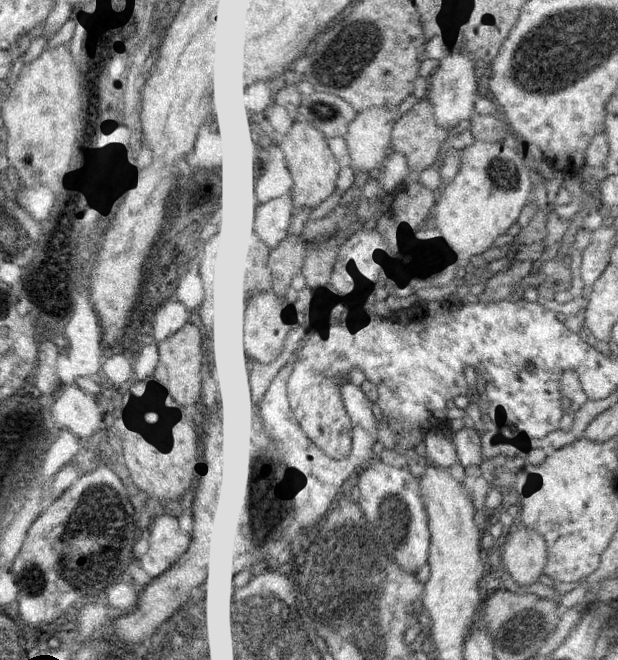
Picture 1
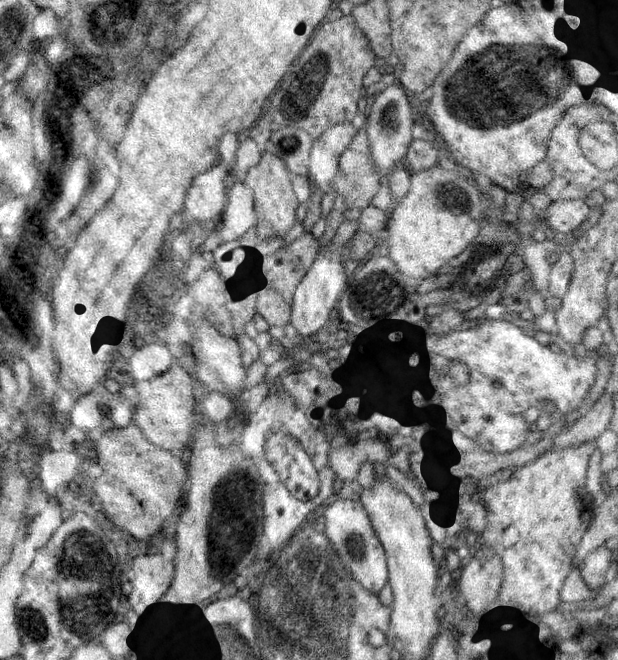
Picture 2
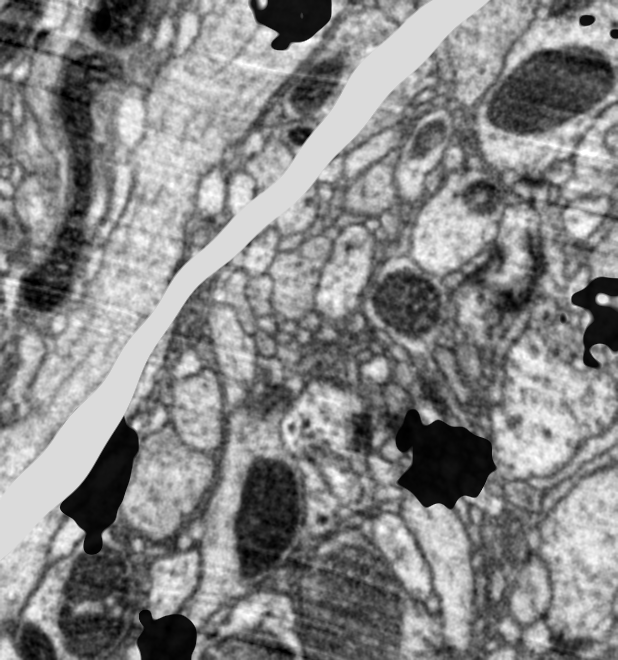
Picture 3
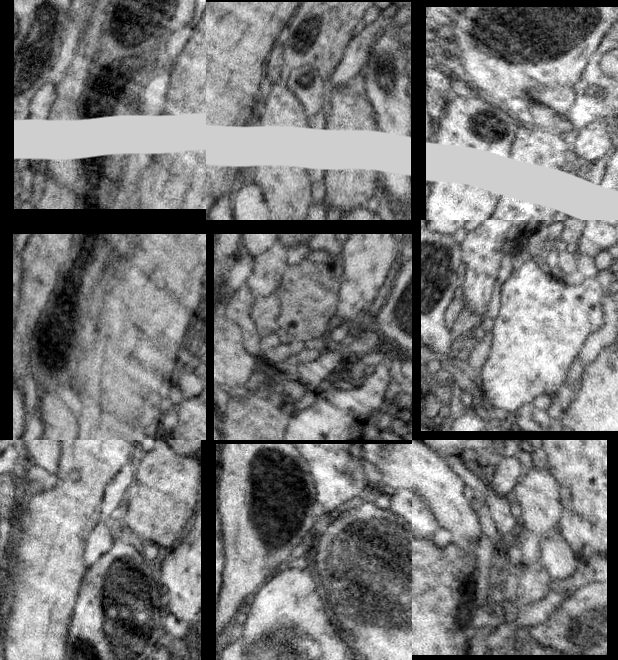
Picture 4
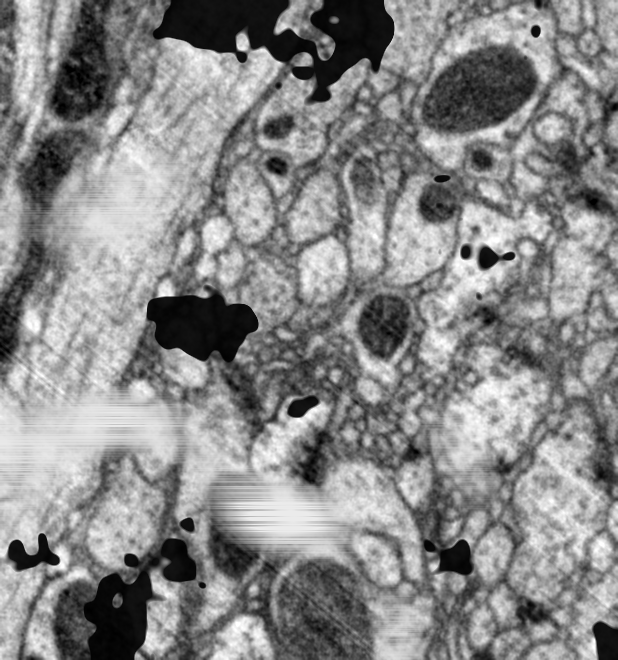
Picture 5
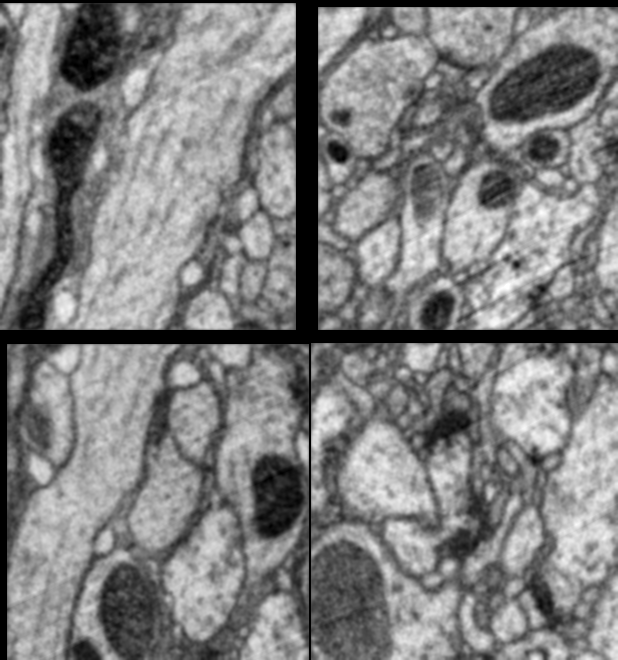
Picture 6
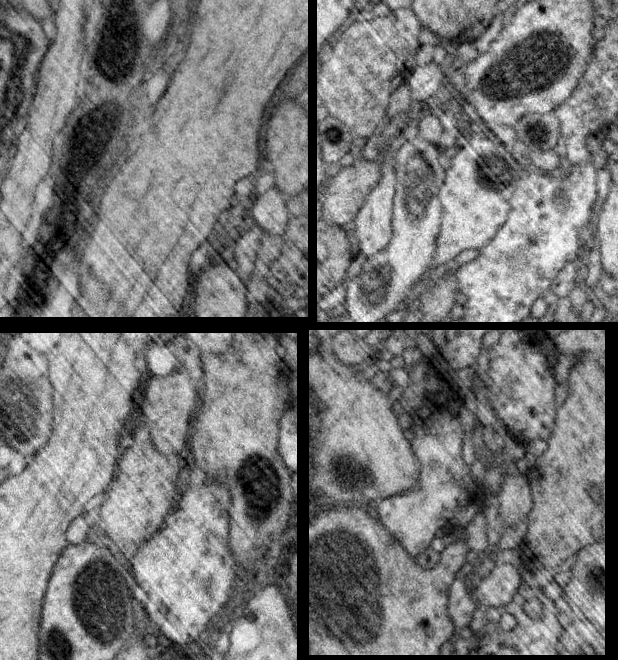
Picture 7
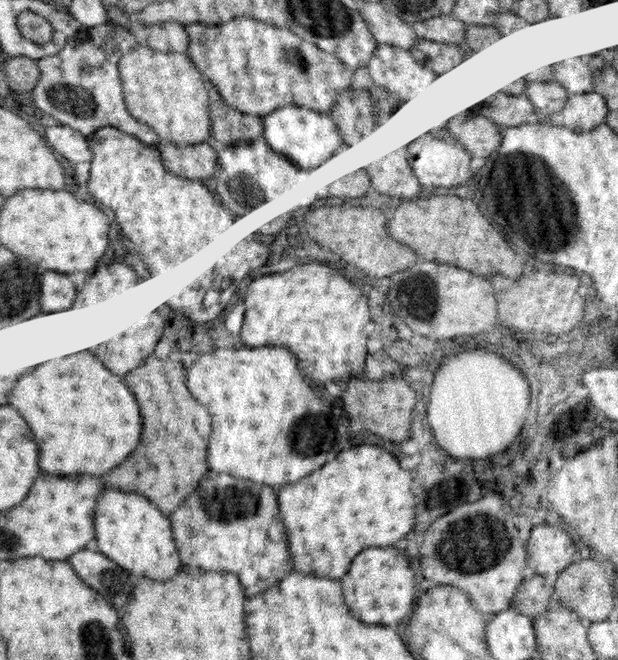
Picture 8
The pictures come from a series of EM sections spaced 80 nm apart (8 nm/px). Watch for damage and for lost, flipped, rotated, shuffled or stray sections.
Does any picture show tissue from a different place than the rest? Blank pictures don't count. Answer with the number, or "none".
8

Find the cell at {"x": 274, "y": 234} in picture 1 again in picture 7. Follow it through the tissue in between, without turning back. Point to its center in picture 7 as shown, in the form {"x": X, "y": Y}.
{"x": 270, "y": 214}

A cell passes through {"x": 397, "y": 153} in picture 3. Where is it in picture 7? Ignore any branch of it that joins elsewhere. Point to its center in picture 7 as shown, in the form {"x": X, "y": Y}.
{"x": 345, "y": 193}

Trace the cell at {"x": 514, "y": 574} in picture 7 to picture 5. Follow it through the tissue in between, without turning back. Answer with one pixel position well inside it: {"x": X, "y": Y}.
{"x": 482, "y": 629}

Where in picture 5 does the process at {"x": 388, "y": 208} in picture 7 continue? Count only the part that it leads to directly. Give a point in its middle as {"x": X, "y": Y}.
{"x": 324, "y": 269}

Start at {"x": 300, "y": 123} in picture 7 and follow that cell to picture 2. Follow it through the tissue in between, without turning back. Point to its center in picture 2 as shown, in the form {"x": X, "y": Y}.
{"x": 275, "y": 204}

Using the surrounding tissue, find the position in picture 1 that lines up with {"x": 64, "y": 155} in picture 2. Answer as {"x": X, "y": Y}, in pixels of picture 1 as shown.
{"x": 93, "y": 128}

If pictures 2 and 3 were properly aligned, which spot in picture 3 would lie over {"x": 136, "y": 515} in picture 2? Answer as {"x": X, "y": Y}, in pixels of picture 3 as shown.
{"x": 162, "y": 520}

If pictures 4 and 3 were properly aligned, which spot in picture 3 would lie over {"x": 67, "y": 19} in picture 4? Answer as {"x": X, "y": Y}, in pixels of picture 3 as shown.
{"x": 48, "y": 5}

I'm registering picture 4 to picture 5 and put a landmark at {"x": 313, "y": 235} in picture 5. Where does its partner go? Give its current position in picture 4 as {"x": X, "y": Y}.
{"x": 350, "y": 204}

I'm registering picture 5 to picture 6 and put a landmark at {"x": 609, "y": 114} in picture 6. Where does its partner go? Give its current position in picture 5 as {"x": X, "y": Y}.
{"x": 544, "y": 123}

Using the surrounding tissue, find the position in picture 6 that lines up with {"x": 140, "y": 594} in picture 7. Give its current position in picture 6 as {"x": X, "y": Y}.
{"x": 163, "y": 598}

